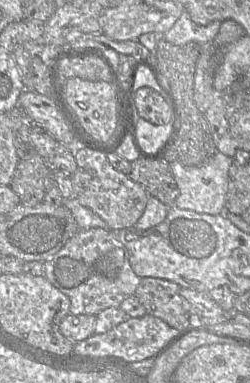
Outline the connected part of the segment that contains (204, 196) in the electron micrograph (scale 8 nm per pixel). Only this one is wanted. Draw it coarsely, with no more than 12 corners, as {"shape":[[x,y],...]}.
{"shape":[[217,151],[186,167],[168,163],[173,205],[222,215],[234,158]]}

